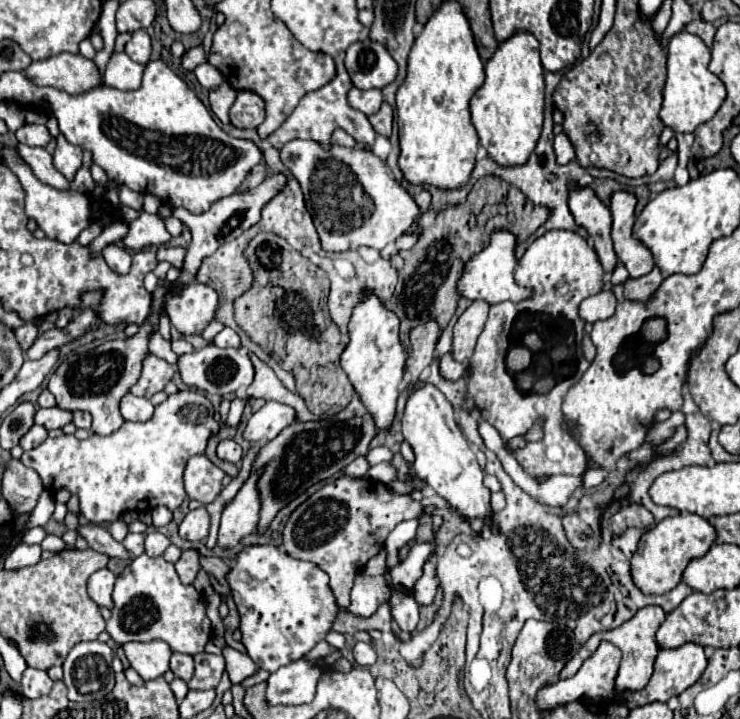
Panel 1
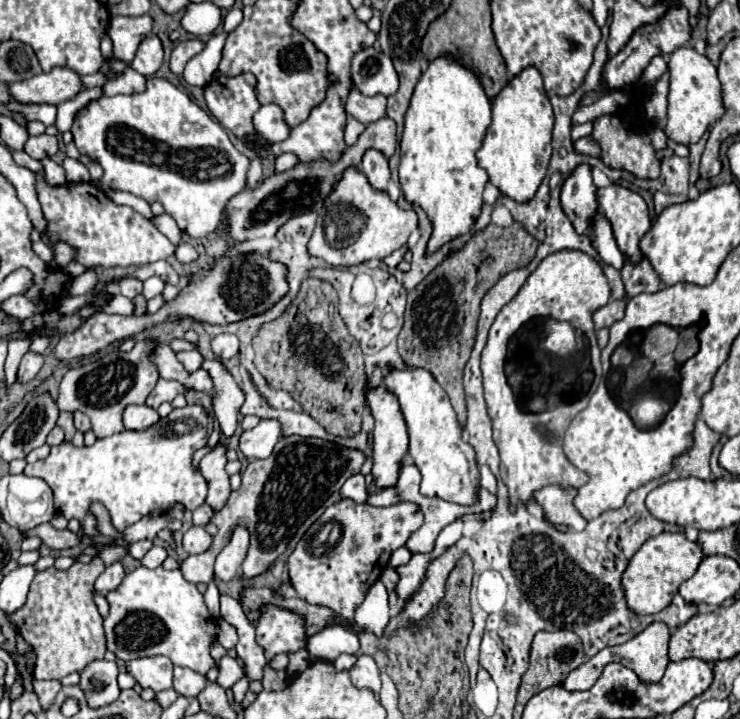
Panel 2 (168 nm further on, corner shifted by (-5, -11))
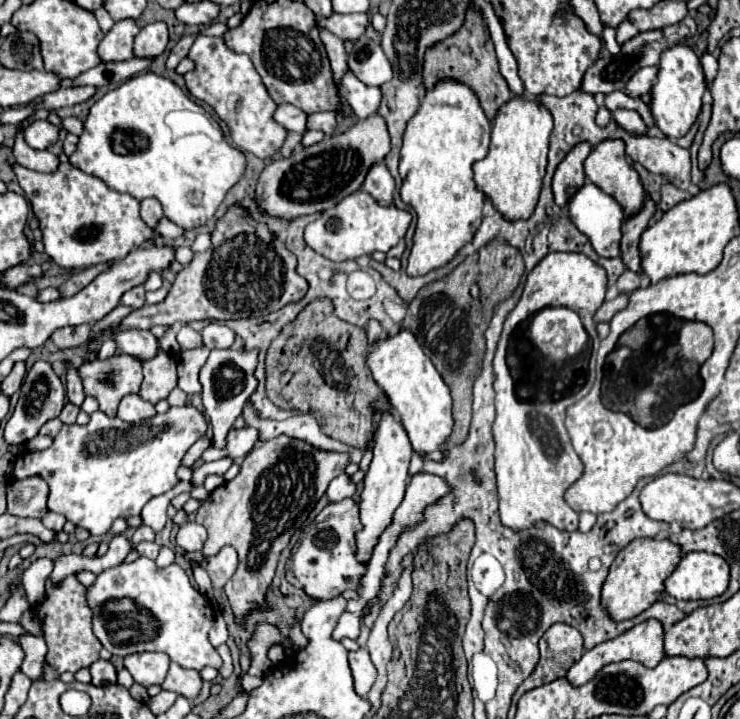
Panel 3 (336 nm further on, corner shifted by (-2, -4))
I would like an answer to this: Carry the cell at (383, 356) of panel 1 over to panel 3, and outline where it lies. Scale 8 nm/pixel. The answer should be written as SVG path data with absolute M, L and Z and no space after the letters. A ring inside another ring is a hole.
M391 410L383 412L383 418L375 432L373 462L365 474L365 480L363 480L365 486L363 486L363 492L359 498L359 516L361 516L363 528L355 536L355 544L357 544L355 556L357 556L357 560L361 560L361 564L367 564L371 560L373 548L377 546L385 528L391 524L393 512L399 508L399 504L405 496L405 488L407 488L407 480L409 480L407 468L409 468L411 454L413 454L413 448L411 448L409 436L407 436L405 428L401 426L401 422L397 422L397 418L393 416Z

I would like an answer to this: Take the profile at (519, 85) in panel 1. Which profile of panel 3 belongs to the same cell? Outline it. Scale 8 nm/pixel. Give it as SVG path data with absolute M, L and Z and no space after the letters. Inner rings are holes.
M511 98L499 108L497 118L493 120L489 154L475 162L473 172L477 190L481 190L491 200L493 208L509 222L529 218L537 206L547 166L551 130L553 118L549 110L533 100L525 102L521 98Z

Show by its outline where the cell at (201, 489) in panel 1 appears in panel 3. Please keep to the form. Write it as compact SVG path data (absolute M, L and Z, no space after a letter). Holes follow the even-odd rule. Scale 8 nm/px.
M211 350L205 366L201 368L201 384L203 384L203 406L205 406L205 416L211 420L213 426L213 442L215 446L225 446L225 436L231 430L235 418L241 414L243 406L251 398L251 394L257 390L257 378L255 378L255 368L257 368L257 354L259 350Z

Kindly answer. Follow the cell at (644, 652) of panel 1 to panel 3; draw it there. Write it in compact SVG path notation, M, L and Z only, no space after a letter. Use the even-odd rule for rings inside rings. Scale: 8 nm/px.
M649 618L637 626L633 626L631 630L623 632L621 636L613 638L613 640L607 640L591 650L587 650L581 660L577 660L571 670L567 672L567 680L573 684L573 686L581 686L585 682L589 682L603 666L607 664L613 664L613 662L623 662L623 660L637 660L641 664L645 664L647 668L655 668L661 660L665 658L665 652L663 652L663 626L659 620L655 618Z

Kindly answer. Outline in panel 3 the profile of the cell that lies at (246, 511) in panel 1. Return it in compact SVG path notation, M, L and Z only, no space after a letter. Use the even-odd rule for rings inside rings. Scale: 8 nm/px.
M227 546L223 548L217 556L207 558L207 574L211 578L211 584L215 590L221 590L225 586L225 582L235 574L237 568L237 552Z

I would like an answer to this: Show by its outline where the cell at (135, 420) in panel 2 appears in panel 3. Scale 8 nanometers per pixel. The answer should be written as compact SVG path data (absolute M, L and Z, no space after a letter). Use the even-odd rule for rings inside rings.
M129 394L121 400L119 404L119 412L117 416L125 422L141 422L141 420L147 420L147 418L153 418L157 412L155 412L155 406L149 404L147 400L143 400L139 394Z

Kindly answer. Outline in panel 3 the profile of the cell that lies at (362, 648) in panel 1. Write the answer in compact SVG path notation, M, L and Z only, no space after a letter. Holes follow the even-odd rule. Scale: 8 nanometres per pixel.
M359 648L357 652L349 652L349 666L355 680L355 692L361 698L365 698L377 676L377 670L373 668L369 652L365 652L365 648Z

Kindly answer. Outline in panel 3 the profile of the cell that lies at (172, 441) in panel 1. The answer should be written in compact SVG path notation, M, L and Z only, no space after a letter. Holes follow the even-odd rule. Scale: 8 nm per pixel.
M189 404L179 408L169 408L165 414L157 414L149 420L135 422L135 424L123 422L119 418L109 418L103 412L93 412L89 424L85 426L63 424L51 448L19 454L13 462L11 478L25 480L31 476L41 476L49 484L47 508L51 512L63 514L75 526L87 528L93 536L101 536L111 528L115 518L139 516L141 508L153 496L169 492L179 482L175 472L181 466L181 458L199 438L205 436L205 430L207 430L207 422L203 414Z

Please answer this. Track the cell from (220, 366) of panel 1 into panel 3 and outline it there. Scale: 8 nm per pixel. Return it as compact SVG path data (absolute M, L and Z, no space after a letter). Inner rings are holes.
M113 330L111 338L115 340L117 348L129 356L139 360L149 360L159 350L159 340L149 330Z

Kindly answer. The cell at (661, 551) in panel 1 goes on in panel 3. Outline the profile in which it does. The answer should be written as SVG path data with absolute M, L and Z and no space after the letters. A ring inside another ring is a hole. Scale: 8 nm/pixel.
M639 538L627 544L609 568L609 576L601 590L601 608L605 608L607 616L613 622L629 620L647 610L657 596L665 590L663 582L673 572L673 568L681 560L681 548L669 540L655 540L655 538Z

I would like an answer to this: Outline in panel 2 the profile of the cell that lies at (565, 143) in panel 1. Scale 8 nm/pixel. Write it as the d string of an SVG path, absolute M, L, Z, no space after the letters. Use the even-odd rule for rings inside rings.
M582 137L582 139L574 141L574 147L576 147L576 151L580 151L582 155L590 155L590 157L594 157L594 155L600 153L600 149L598 149L598 145L592 141L592 137Z

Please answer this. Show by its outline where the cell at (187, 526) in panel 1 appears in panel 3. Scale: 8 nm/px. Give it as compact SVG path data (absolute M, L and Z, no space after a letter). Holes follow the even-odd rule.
M187 522L177 532L177 544L187 552L201 550L205 540L207 540L207 530L197 522Z

